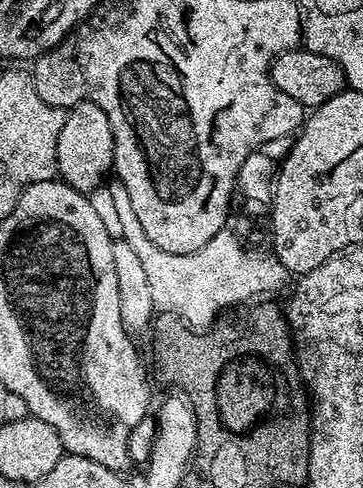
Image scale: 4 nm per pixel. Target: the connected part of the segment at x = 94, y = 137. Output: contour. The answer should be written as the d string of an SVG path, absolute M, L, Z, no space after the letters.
M81 102L66 110L64 128L60 128L59 139L56 140L56 164L57 177L81 194L89 195L91 190L107 181L114 168L114 141L112 124L108 124L104 108L91 102Z

